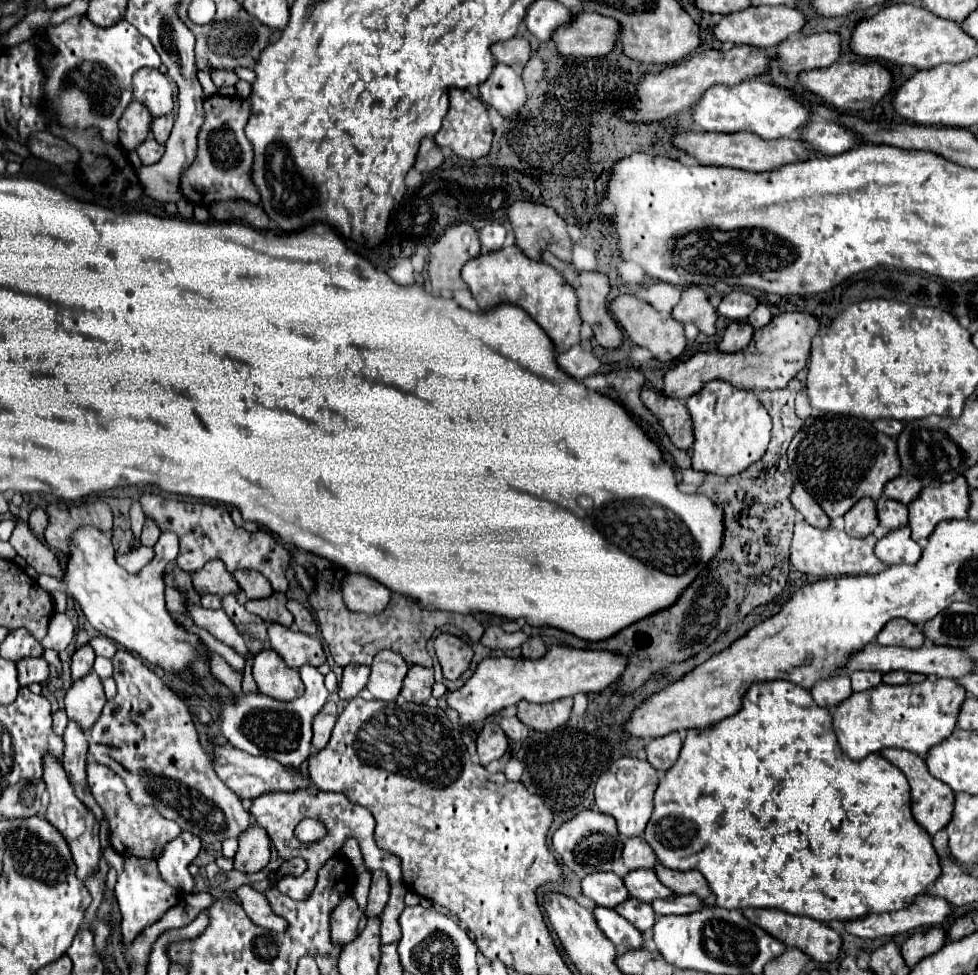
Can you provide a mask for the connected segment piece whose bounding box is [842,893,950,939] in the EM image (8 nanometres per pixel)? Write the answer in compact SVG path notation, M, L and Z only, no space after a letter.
M924 893L914 897L912 905L908 905L906 909L892 913L872 913L856 921L844 921L842 925L852 935L876 939L876 937L898 935L916 927L940 925L948 915L950 915L948 901Z

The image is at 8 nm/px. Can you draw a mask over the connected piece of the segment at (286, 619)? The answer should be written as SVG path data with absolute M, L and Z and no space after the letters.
M274 593L268 599L256 599L248 601L246 609L258 617L262 617L266 623L280 623L290 627L294 623L292 613L286 609L286 595L284 593Z

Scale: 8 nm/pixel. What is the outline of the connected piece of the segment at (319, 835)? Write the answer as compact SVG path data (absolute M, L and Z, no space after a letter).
M304 819L304 821L298 823L298 827L296 827L294 833L304 843L316 843L316 841L324 839L326 827L324 827L324 823L320 823L316 819Z

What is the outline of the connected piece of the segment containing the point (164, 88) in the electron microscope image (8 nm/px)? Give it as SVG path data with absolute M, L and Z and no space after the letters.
M140 69L134 75L134 99L146 105L152 117L168 115L174 107L170 79L158 69Z

